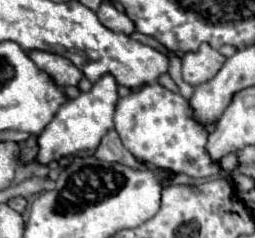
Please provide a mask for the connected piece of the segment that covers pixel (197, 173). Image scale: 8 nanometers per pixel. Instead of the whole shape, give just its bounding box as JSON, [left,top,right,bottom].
[114,83,222,179]

